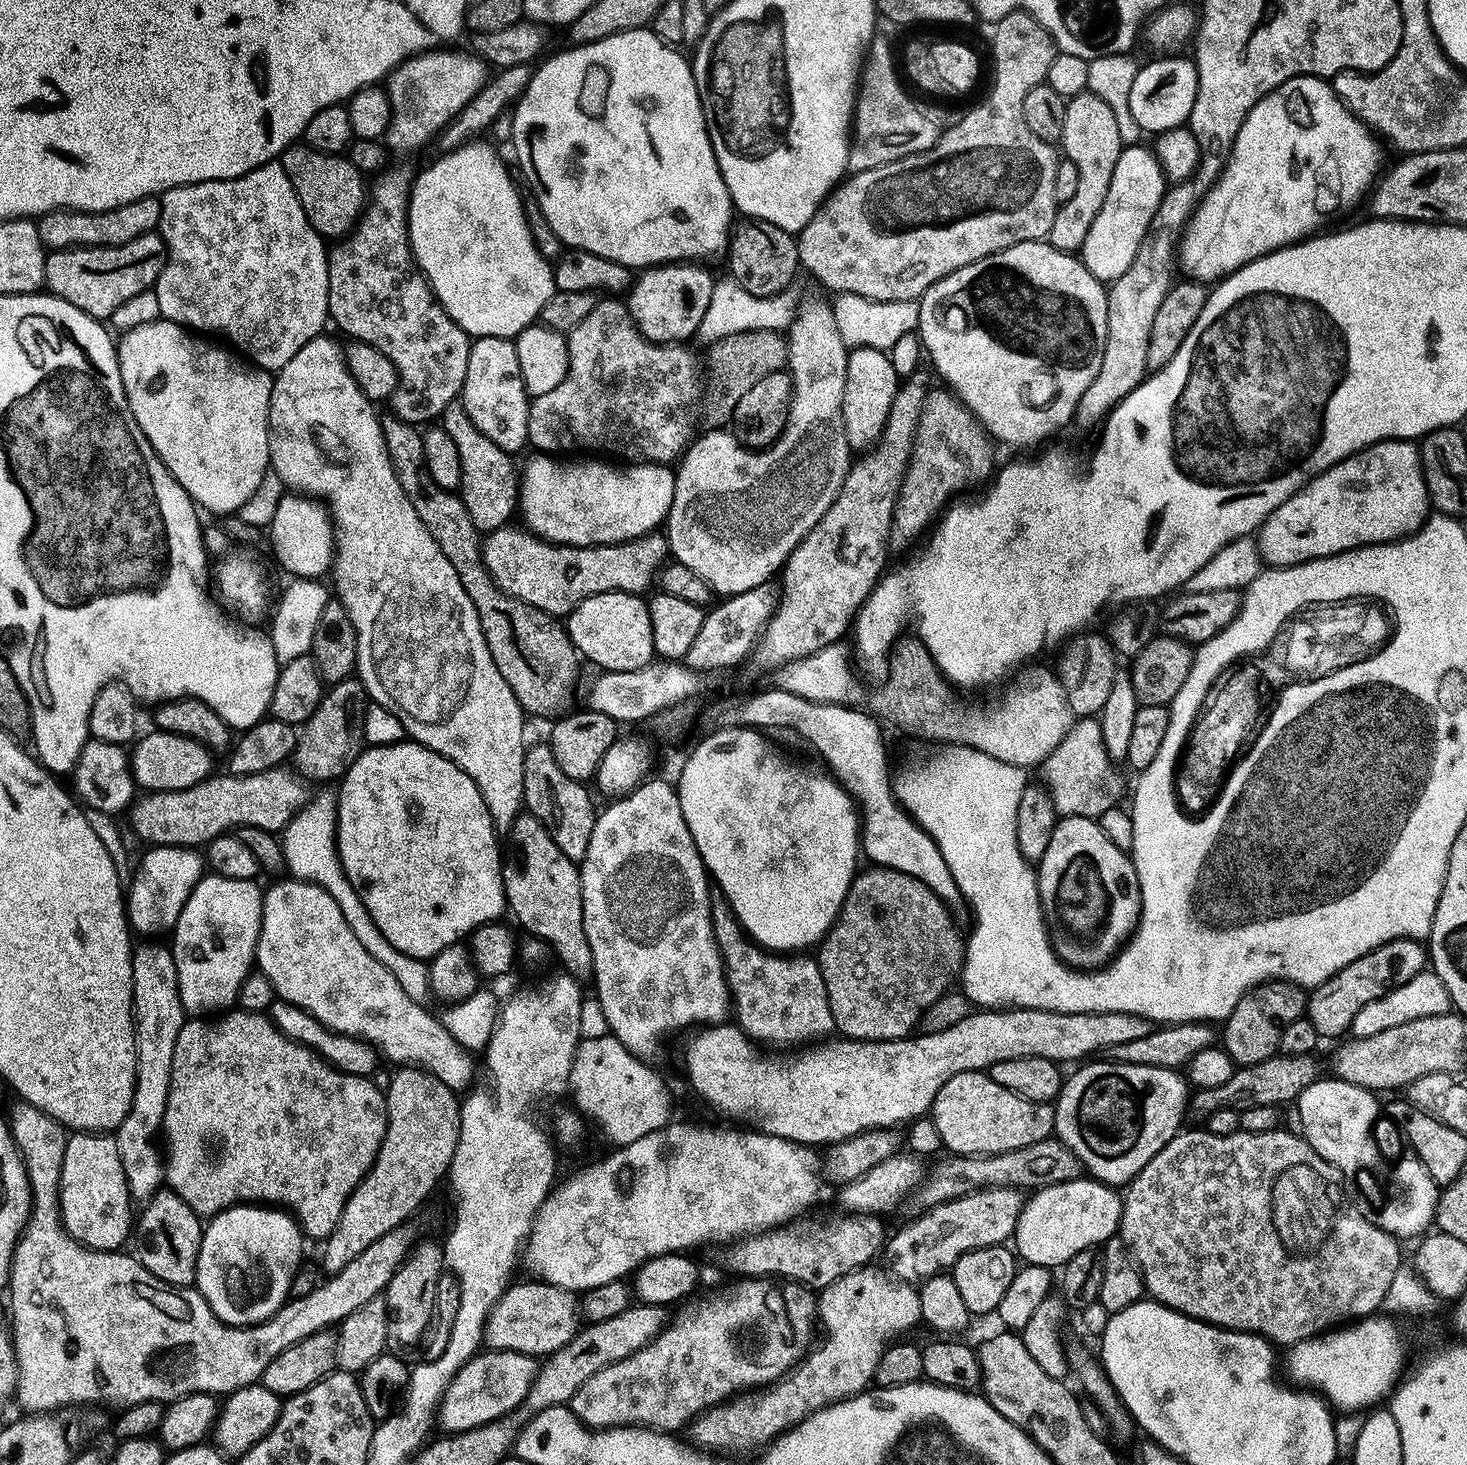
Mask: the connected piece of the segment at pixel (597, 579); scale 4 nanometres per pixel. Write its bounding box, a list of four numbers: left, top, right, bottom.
[579,534,666,597]

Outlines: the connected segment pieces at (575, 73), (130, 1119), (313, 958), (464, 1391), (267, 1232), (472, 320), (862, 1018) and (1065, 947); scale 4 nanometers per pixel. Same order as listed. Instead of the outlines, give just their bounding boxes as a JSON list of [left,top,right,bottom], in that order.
[[512,27,734,270],[114,942,186,1202],[254,878,476,1092],[439,1351,537,1434],[194,1202,296,1324],[408,138,557,337],[818,866,966,1040],[1036,816,1140,969]]

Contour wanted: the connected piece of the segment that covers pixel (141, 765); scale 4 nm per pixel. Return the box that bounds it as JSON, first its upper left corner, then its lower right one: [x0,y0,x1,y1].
[130,731,213,793]

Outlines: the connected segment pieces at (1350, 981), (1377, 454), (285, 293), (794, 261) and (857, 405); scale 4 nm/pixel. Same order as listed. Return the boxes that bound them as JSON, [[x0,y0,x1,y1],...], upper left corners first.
[[1306,937,1428,1039],[1258,440,1430,568],[154,162,330,374],[730,218,802,298],[844,347,898,450]]

